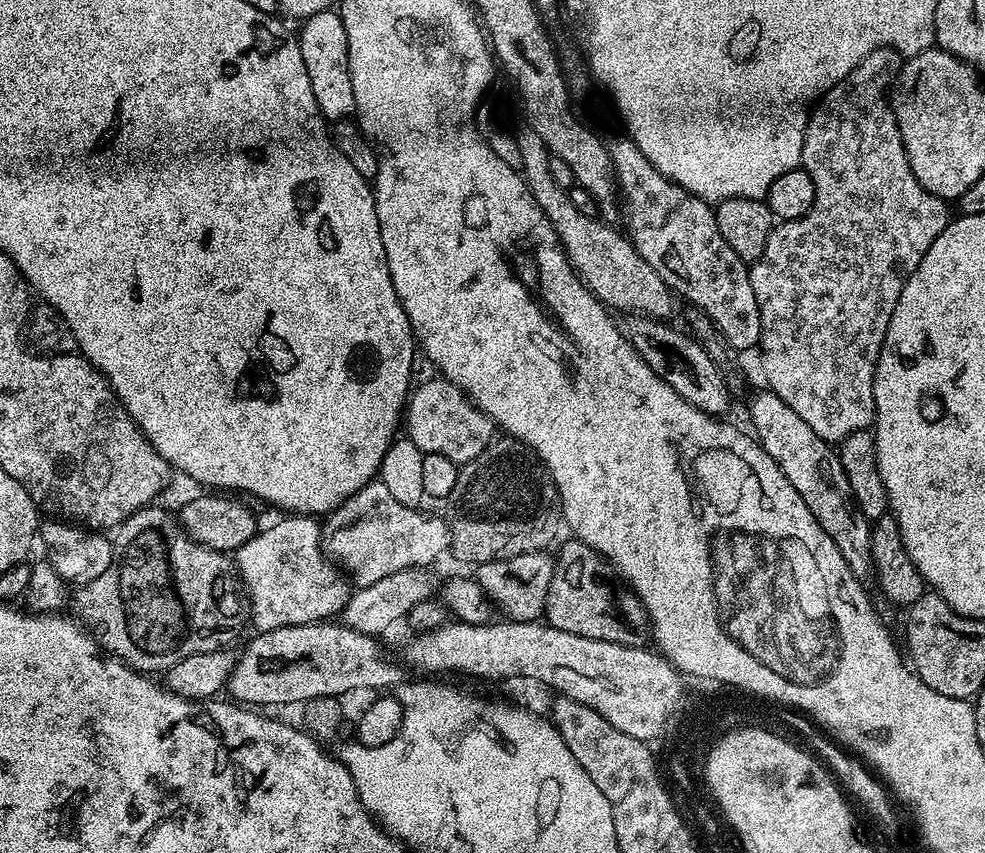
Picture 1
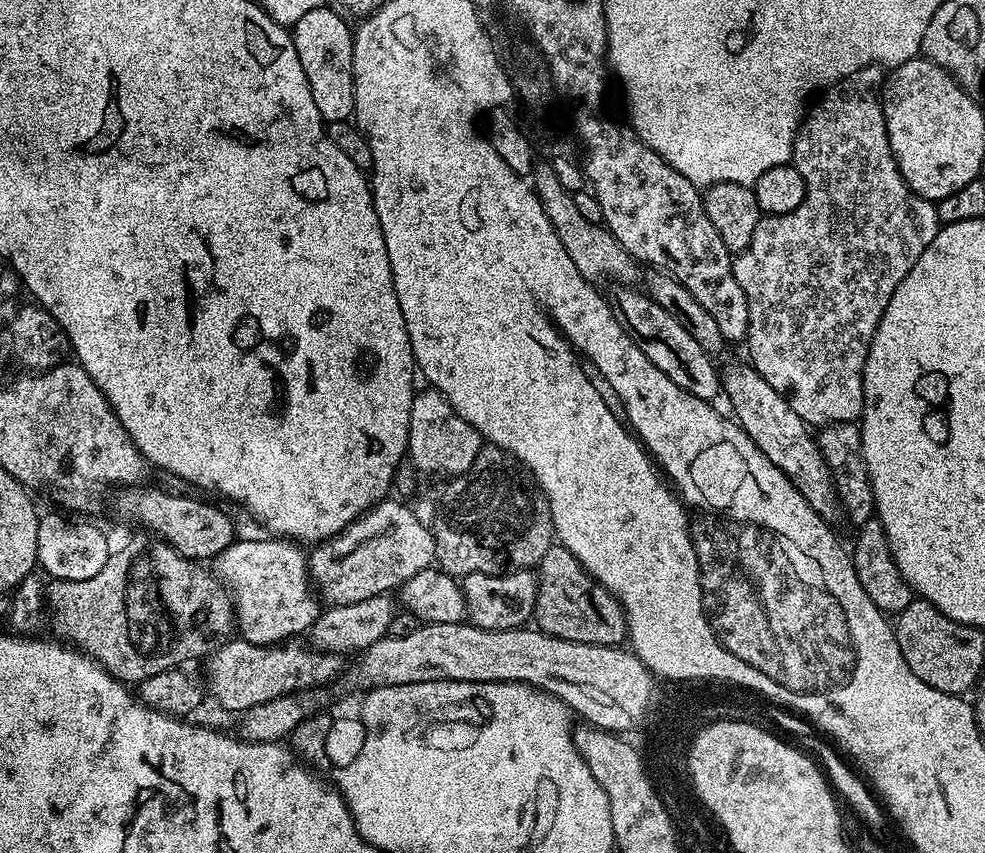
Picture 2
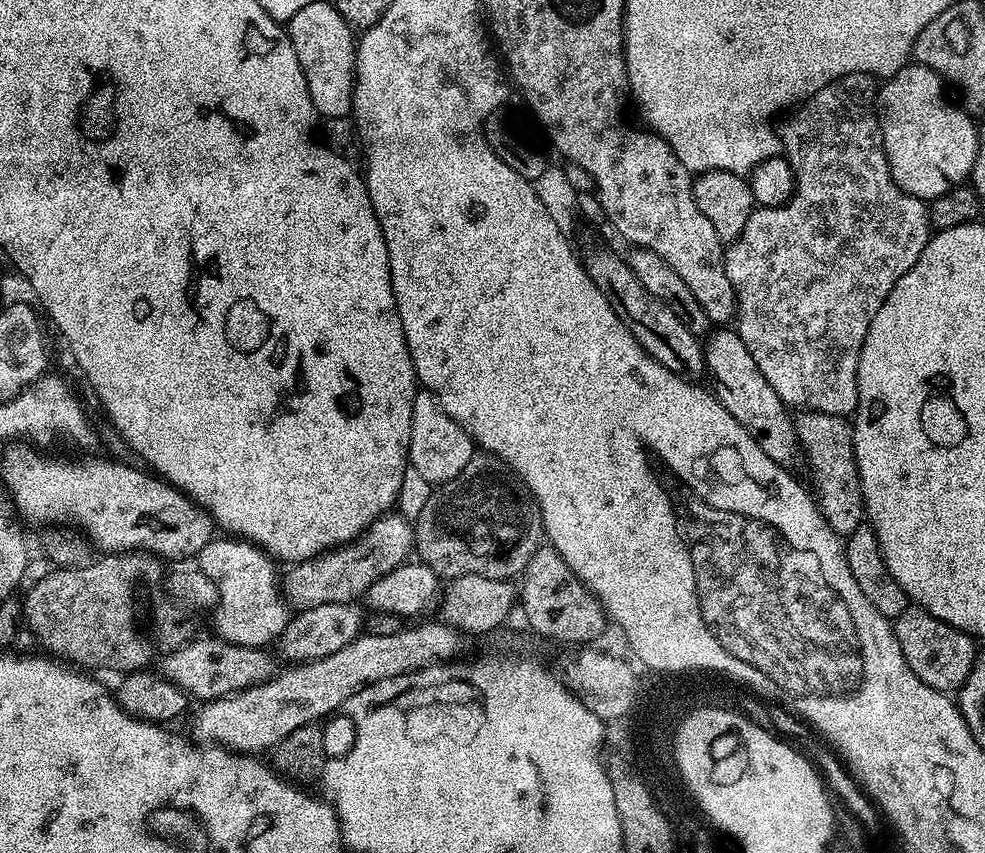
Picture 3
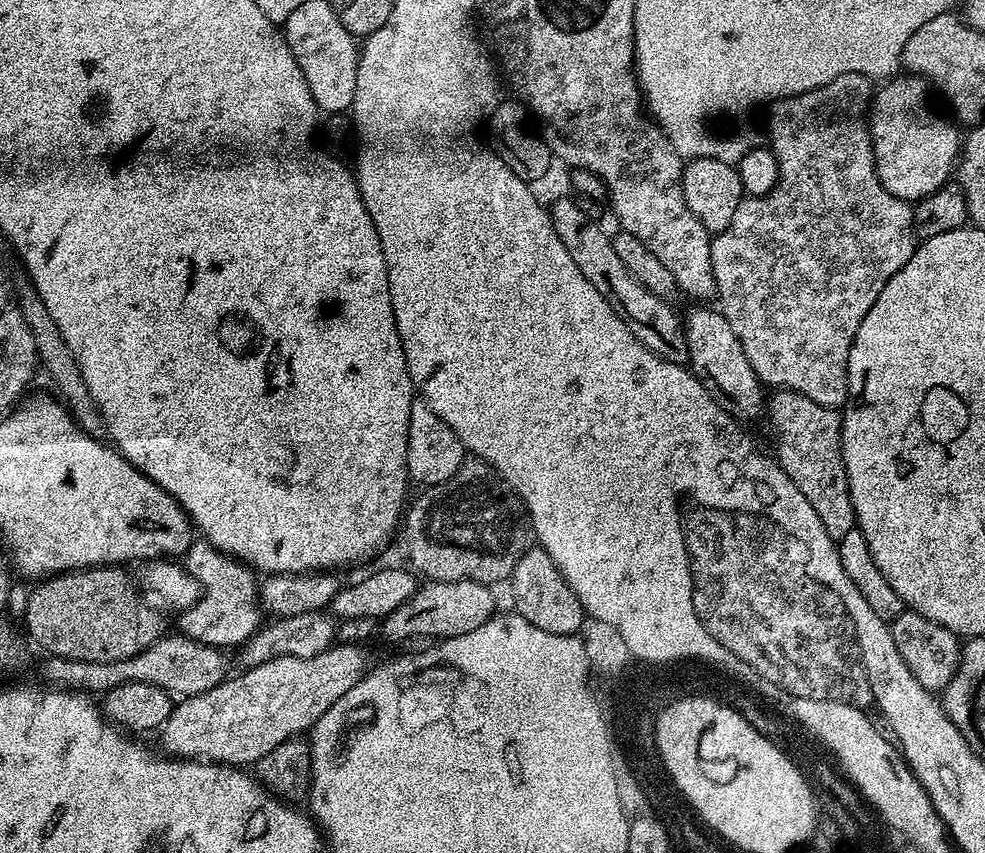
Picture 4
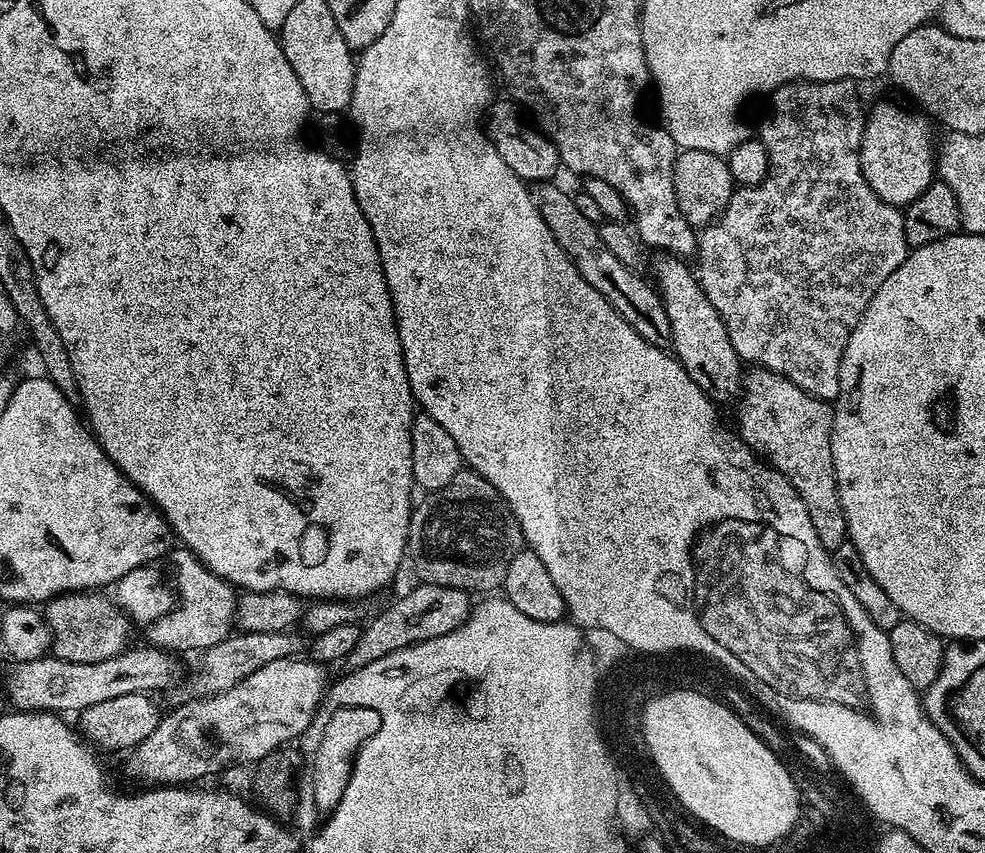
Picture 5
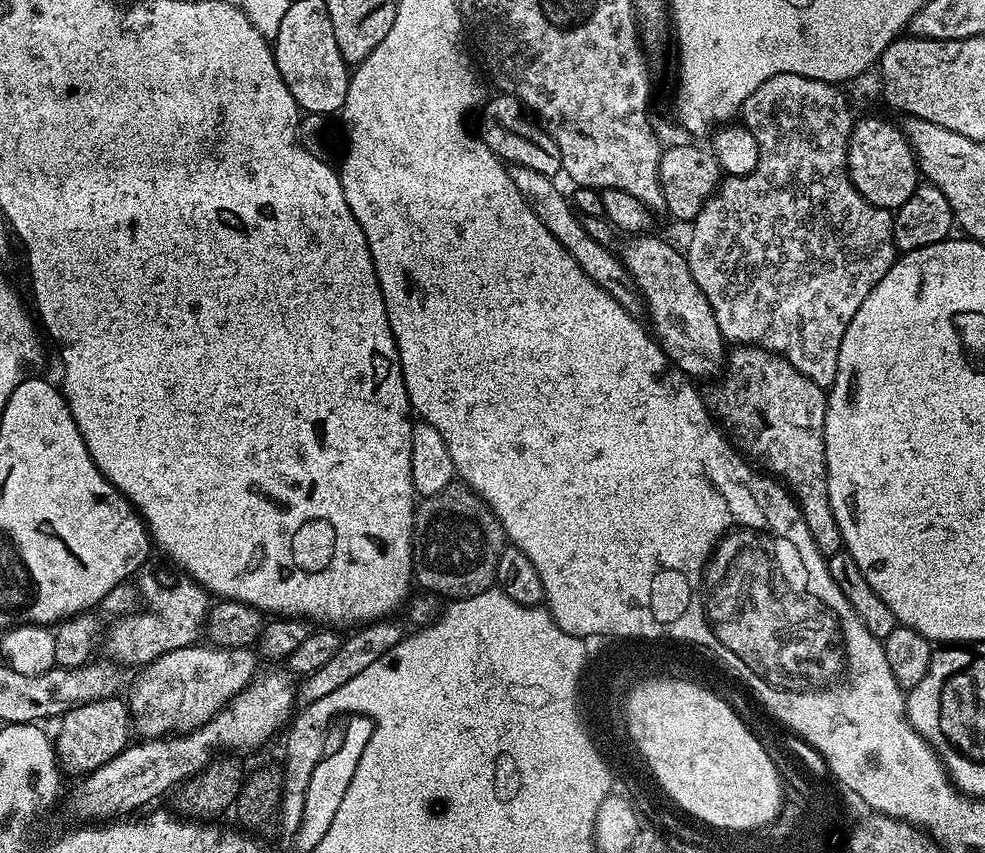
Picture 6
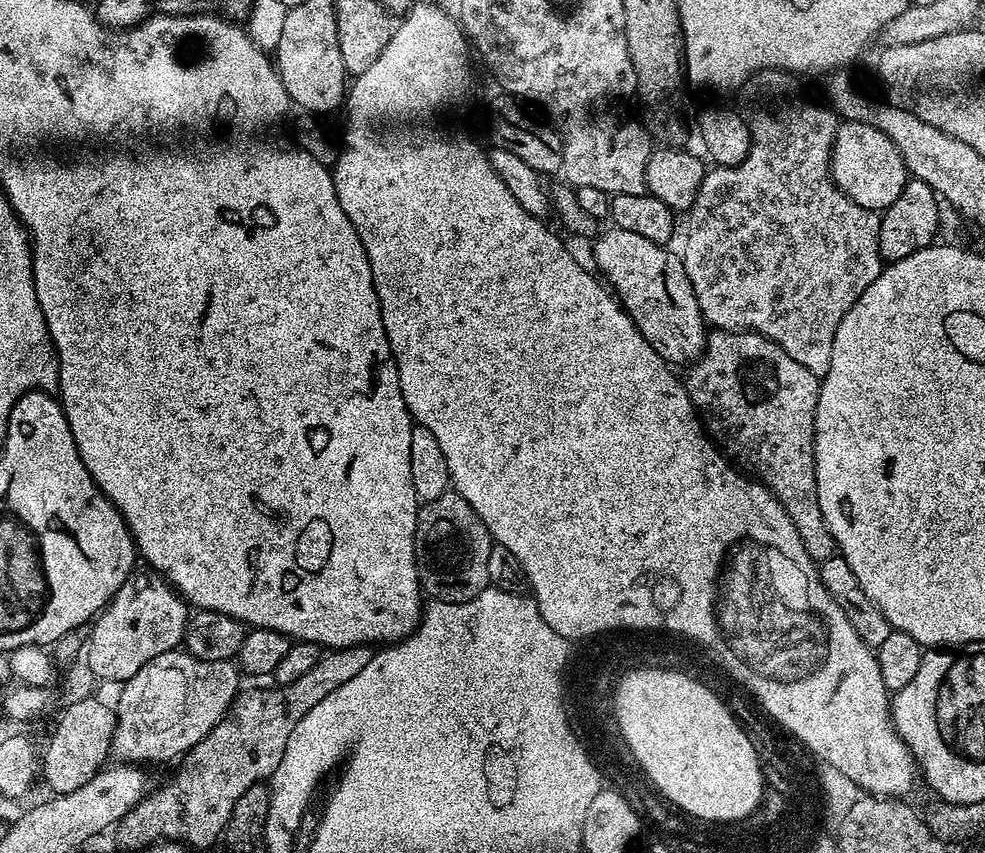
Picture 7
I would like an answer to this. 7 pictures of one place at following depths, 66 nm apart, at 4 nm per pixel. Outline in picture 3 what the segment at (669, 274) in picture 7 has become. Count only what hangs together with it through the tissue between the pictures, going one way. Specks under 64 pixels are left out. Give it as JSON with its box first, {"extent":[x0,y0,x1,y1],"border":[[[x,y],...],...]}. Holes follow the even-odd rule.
{"extent":[702,326,801,466],"border":[[[728,326],[717,327],[715,331],[703,341],[702,347],[707,375],[712,375],[716,383],[716,399],[726,406],[726,410],[730,410],[732,417],[751,434],[758,446],[762,446],[762,450],[775,464],[792,466],[796,456],[798,460],[801,455],[793,413],[782,402],[782,398],[774,394],[774,386],[766,382],[762,370],[758,370],[758,362],[750,358],[750,350],[746,350],[746,342],[742,342],[738,333]]]}

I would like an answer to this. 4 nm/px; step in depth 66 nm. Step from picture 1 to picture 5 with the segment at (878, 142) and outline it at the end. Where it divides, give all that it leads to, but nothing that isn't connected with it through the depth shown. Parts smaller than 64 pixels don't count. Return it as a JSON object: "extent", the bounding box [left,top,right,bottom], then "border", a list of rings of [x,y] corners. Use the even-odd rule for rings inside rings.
{"extent":[694,80,910,402],"border":[[[805,80],[794,84],[784,84],[773,92],[767,93],[768,105],[760,116],[760,132],[758,139],[762,146],[766,146],[768,155],[768,173],[762,182],[740,186],[735,189],[730,202],[721,210],[720,215],[710,224],[705,224],[699,233],[696,242],[696,254],[694,257],[696,279],[699,280],[706,298],[710,298],[710,306],[718,310],[722,322],[728,328],[730,342],[734,350],[740,356],[741,361],[749,365],[768,368],[771,372],[782,374],[794,382],[802,390],[810,395],[818,397],[825,402],[835,401],[840,393],[840,367],[842,366],[842,354],[846,350],[846,342],[854,330],[854,326],[862,318],[866,306],[870,306],[870,298],[902,266],[902,262],[908,257],[910,246],[906,242],[906,230],[904,229],[904,213],[895,204],[882,202],[874,190],[870,190],[870,182],[862,174],[860,165],[860,143],[864,133],[866,108],[860,105],[860,92],[857,81],[831,80],[830,82],[818,82],[817,80]]]}

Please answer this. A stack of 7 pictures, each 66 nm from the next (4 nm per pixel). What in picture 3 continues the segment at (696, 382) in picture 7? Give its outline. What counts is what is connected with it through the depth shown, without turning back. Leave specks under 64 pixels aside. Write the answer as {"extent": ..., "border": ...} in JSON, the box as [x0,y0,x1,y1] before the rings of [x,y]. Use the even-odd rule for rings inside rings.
{"extent":[794,410,866,538],"border":[[[807,410],[801,411],[794,423],[803,459],[808,459],[808,468],[812,471],[811,487],[814,489],[816,506],[824,516],[824,521],[840,537],[847,538],[866,520],[864,495],[860,489],[860,475],[854,458],[851,423],[842,416]]]}

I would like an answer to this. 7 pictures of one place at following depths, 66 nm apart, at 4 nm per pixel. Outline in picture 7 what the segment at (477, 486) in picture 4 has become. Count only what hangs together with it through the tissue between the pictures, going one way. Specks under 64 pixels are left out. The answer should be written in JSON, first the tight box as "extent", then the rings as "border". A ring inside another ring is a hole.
{"extent":[416,490,493,604],"border":[[[454,490],[421,503],[416,513],[416,569],[421,589],[432,600],[457,604],[474,598],[489,587],[486,562],[493,538],[474,510]]]}

